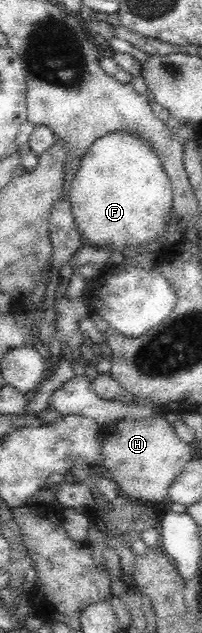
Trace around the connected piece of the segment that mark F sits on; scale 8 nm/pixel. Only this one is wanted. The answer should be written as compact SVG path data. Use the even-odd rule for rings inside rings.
M127 131L109 133L93 143L91 149L85 153L68 191L71 214L75 218L83 243L99 249L121 251L126 255L128 249L136 247L143 249L147 245L151 246L151 243L157 243L155 239L163 238L164 229L169 223L169 215L173 212L173 198L169 176L153 146Z

